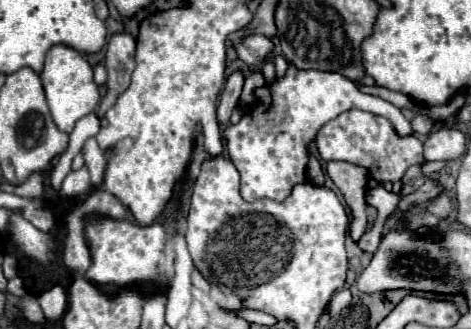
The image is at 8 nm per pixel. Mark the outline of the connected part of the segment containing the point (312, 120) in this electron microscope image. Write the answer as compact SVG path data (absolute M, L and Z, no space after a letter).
M291 63L283 77L277 77L275 81L271 81L263 87L257 87L253 91L253 95L257 99L255 109L251 113L245 113L239 123L229 125L223 131L223 137L227 141L227 155L241 175L241 197L245 201L257 201L261 197L267 197L273 201L285 201L291 195L295 185L301 185L307 181L305 179L305 167L309 161L309 145L315 141L319 129L345 111L351 111L351 109L369 111L369 113L375 113L375 115L389 119L399 135L411 135L413 133L411 123L403 117L399 107L395 107L395 105L391 105L379 97L361 93L353 81L349 81L347 77L343 77L341 73L335 73L335 71L297 69Z

